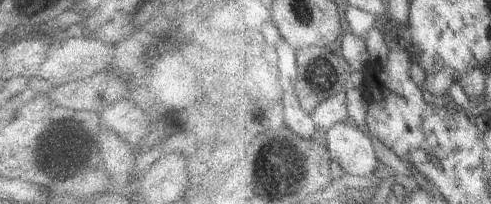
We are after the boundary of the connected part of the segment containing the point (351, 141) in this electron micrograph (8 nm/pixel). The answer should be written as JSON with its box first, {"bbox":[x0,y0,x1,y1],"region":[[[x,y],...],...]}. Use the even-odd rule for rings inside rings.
{"bbox":[328,123,380,177],"region":[[[337,123],[330,129],[328,145],[344,171],[358,177],[372,177],[380,165],[370,134],[361,126]]]}

